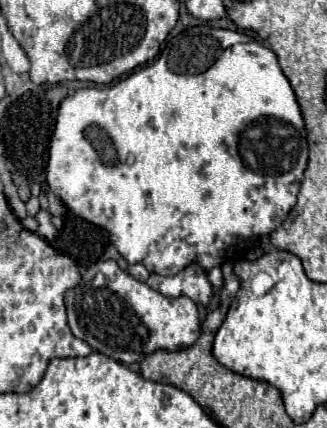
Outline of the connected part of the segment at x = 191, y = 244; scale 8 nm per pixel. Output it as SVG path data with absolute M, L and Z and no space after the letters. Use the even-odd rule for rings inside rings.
M196 25L196 27L190 27L182 33L178 33L176 37L172 37L152 65L148 65L140 71L134 71L132 75L128 75L126 79L120 79L112 87L78 89L74 95L66 97L60 103L54 137L50 143L46 183L48 183L48 189L54 195L58 195L62 199L62 203L74 215L106 229L110 233L110 239L116 245L118 253L130 265L144 263L144 267L150 273L158 273L158 275L176 275L192 263L200 265L204 271L210 271L212 267L224 265L234 259L232 255L236 251L236 239L238 239L238 259L240 259L242 251L248 247L248 243L252 239L266 237L268 233L276 231L284 223L284 217L288 217L288 213L296 205L294 195L298 195L300 181L302 181L304 169L308 165L308 147L304 147L304 145L306 145L304 117L302 117L300 105L296 101L296 95L278 65L276 53L270 47L264 47L262 43L252 39L250 35L230 31L230 29ZM84 125L100 125L100 129L104 129L108 133L108 137L112 137L112 143L116 145L116 165L104 165L104 161L100 161L100 157L96 157L96 153L92 153L92 145L88 145L88 141L84 141Z

